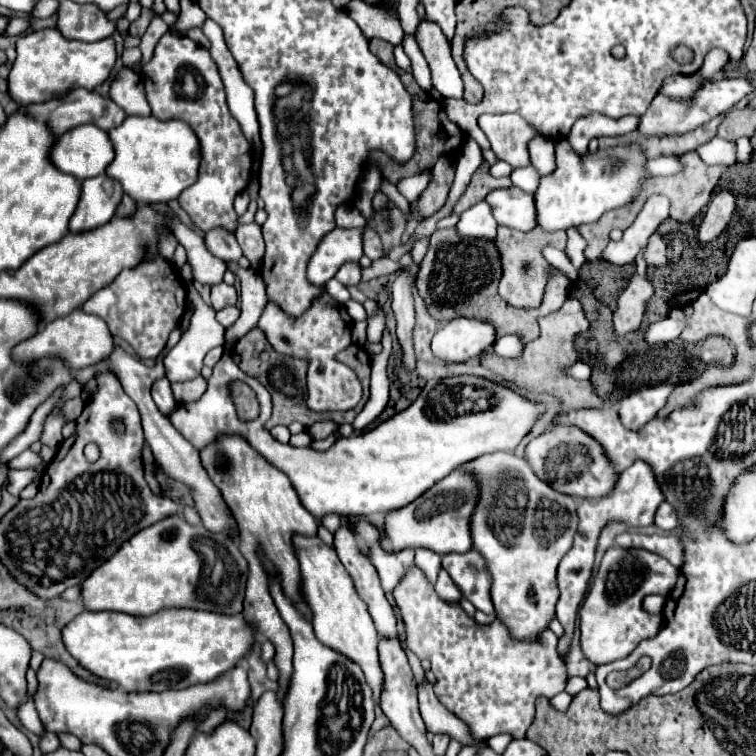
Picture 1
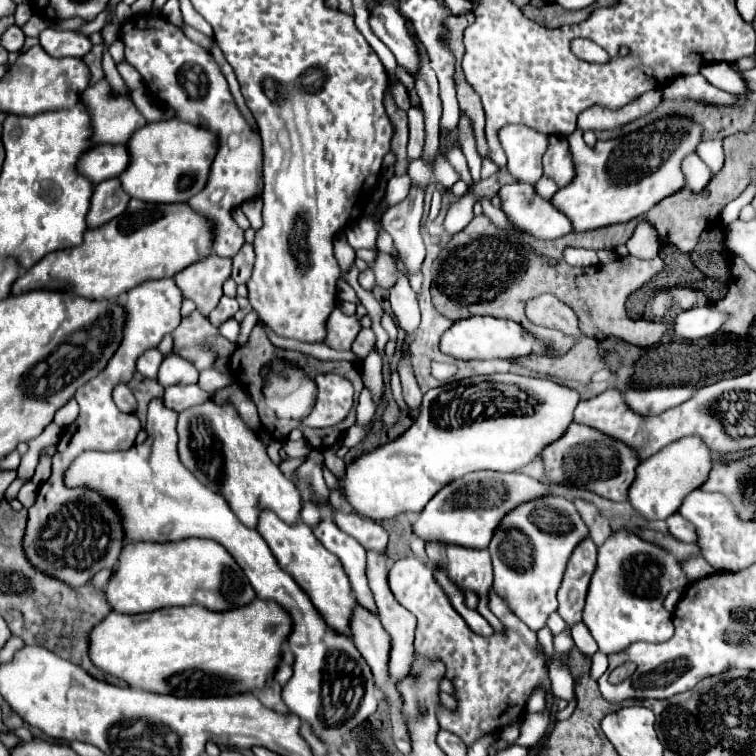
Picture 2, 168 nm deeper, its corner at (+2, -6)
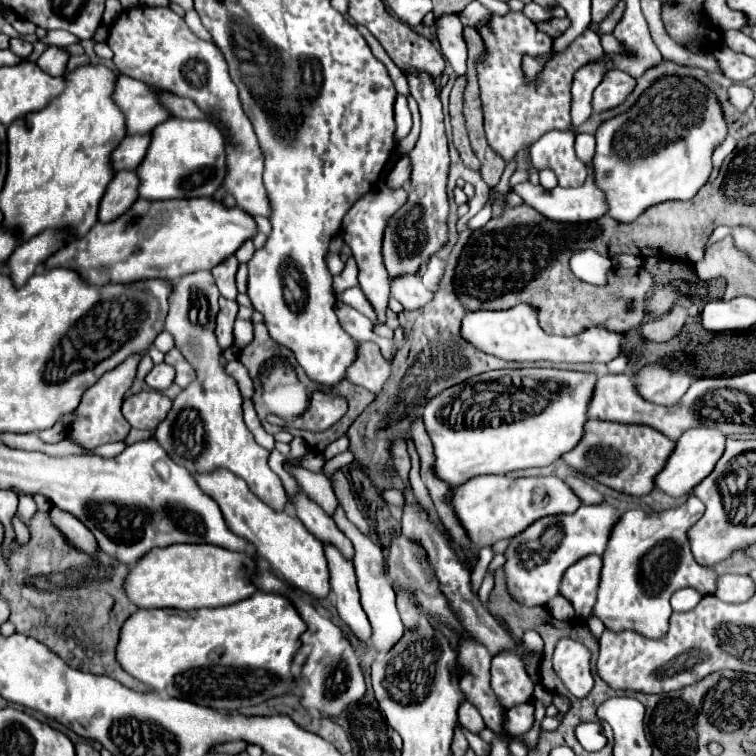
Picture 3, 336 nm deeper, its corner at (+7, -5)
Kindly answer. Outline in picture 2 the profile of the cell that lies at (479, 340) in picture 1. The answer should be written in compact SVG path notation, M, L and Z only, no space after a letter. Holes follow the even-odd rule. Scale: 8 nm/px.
M485 315L461 319L441 337L441 351L453 355L455 359L517 359L527 355L543 355L547 349L551 349L549 343L535 339L525 329L521 329L519 323Z

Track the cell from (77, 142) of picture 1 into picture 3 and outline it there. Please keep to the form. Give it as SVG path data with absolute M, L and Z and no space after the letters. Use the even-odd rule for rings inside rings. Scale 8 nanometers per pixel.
M150 134L124 138L124 142L120 142L120 146L110 154L112 168L116 172L118 170L134 170L142 162L148 144L150 144Z

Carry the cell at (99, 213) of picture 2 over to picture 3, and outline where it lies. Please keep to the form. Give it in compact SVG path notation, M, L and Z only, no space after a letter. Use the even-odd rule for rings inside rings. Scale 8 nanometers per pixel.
M130 170L116 172L112 182L106 188L102 202L100 202L98 220L100 222L112 222L120 214L124 214L134 204L134 200L138 198L136 188L138 188L138 178L134 172L130 172Z

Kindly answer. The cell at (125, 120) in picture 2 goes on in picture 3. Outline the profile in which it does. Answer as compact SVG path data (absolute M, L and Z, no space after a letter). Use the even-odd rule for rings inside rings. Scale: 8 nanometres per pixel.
M124 74L116 76L112 100L118 104L126 118L128 136L148 134L154 126L170 118L164 106L158 104L152 88L140 80L128 78Z

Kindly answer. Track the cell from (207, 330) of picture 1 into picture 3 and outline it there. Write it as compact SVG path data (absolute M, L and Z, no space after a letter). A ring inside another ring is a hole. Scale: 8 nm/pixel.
M162 362L162 364L156 364L148 376L146 376L146 384L158 392L162 392L162 388L170 388L170 384L174 384L174 378L176 378L176 370L174 366Z

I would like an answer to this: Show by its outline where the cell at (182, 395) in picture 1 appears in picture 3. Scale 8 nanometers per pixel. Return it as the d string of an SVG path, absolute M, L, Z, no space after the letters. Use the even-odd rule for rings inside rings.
M148 390L130 394L122 402L122 414L132 424L132 428L140 430L156 430L156 426L166 418L172 400L162 392Z

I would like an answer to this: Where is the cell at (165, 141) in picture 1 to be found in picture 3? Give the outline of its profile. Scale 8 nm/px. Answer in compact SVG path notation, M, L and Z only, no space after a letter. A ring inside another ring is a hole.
M168 118L168 122L152 130L152 146L148 146L144 162L136 168L136 176L140 178L138 196L144 200L212 196L220 188L224 172L224 138L210 120Z

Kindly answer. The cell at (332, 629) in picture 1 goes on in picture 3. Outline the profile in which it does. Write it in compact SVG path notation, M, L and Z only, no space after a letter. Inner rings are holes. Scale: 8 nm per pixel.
M228 470L194 474L194 478L198 486L218 502L228 528L234 534L252 542L256 546L258 556L264 558L266 564L276 574L280 574L290 586L302 590L304 594L316 600L324 600L330 594L330 574L324 558L324 544L314 538L296 516L290 516L286 512L274 512L272 508L268 508L258 496L250 492L242 478L234 476Z

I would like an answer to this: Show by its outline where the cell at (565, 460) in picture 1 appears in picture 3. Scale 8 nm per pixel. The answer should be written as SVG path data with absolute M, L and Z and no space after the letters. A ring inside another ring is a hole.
M588 420L584 424L584 438L568 454L564 454L562 460L576 472L594 478L612 490L628 496L644 496L654 488L654 476L662 470L672 448L674 442L650 426Z

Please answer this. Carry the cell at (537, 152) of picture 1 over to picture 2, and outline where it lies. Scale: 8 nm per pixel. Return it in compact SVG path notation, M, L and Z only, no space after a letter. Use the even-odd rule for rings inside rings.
M549 135L549 145L543 155L543 169L545 169L545 175L551 177L559 187L565 187L573 181L575 165L573 165L567 137Z

